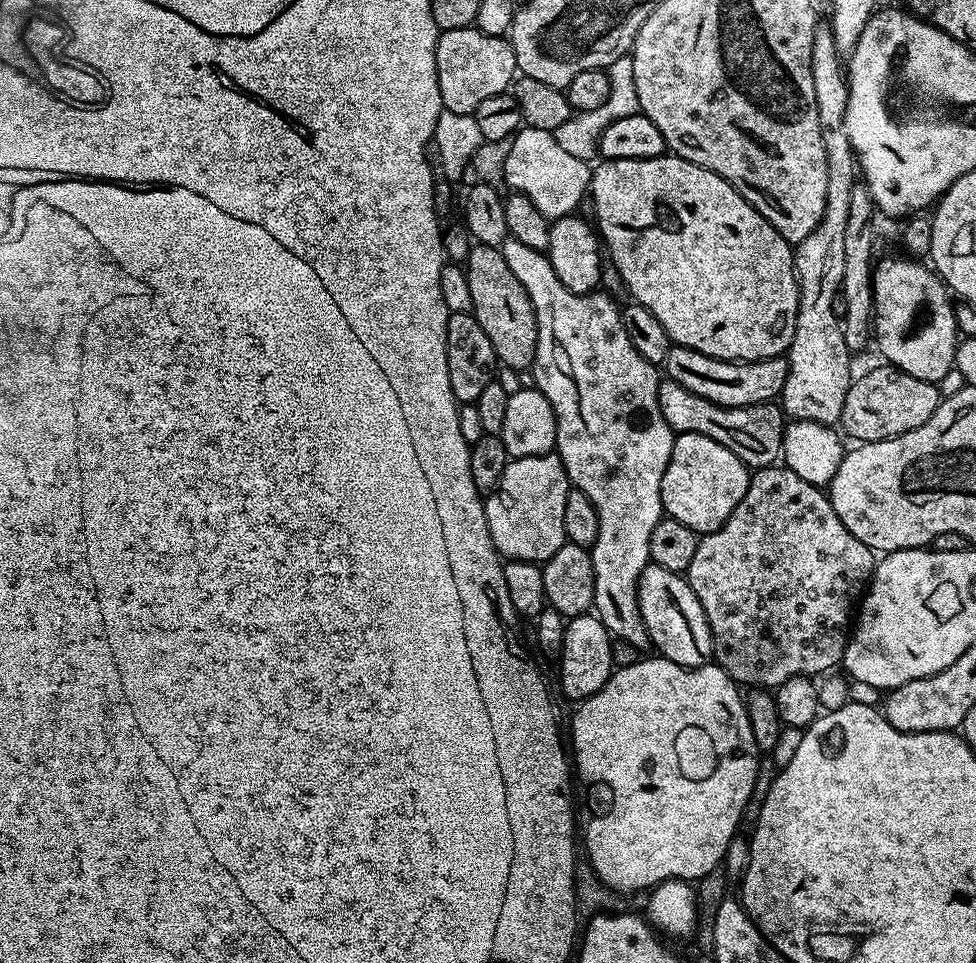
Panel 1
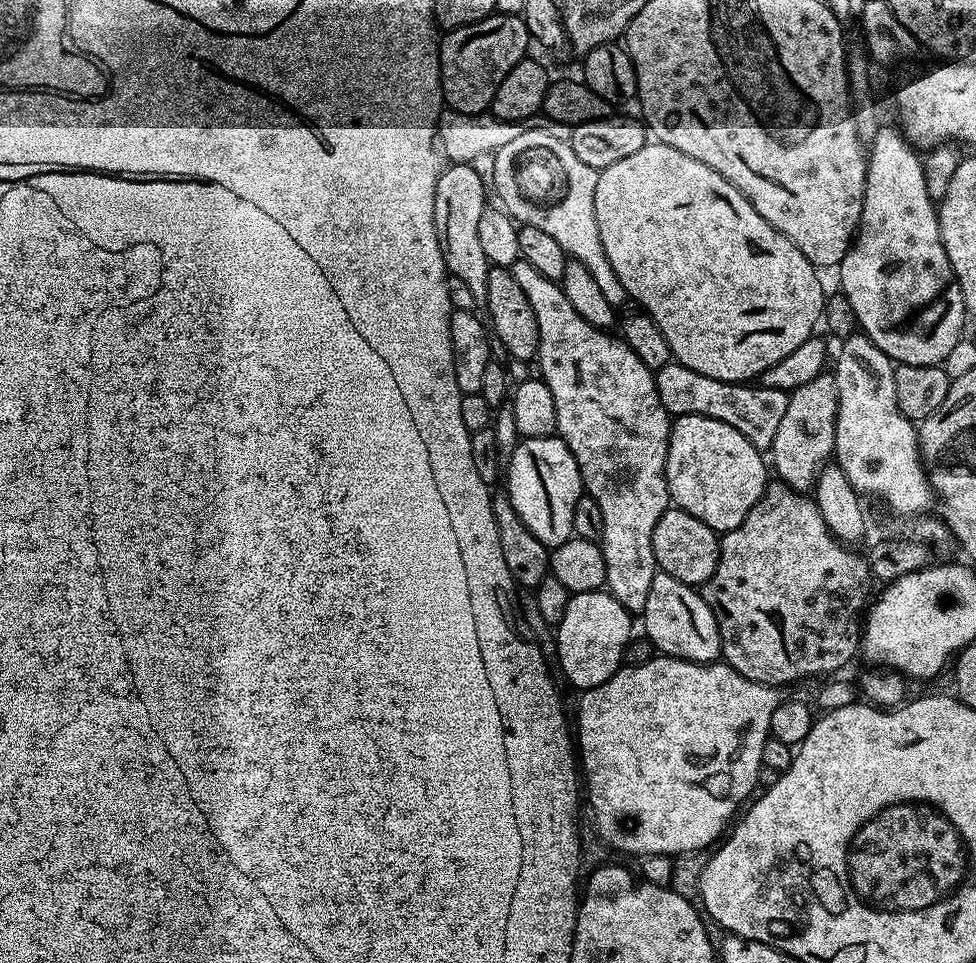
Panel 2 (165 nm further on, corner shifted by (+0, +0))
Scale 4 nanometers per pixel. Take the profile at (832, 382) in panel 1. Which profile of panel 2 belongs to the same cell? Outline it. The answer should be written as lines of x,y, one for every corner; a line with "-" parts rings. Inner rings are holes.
822,374
814,378
814,382
806,382
806,386
798,386
790,393
786,418
782,418
770,449
770,464
775,475
776,472
780,475
777,476
779,483
788,484
796,492
815,489
818,474
833,459
836,450
837,410
835,375

